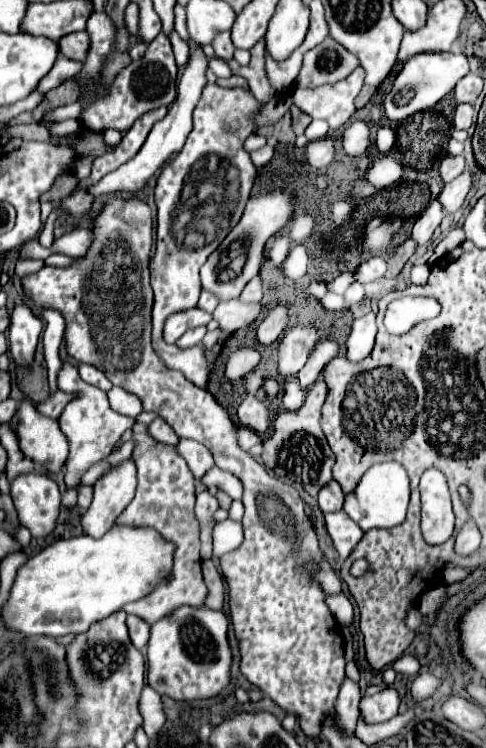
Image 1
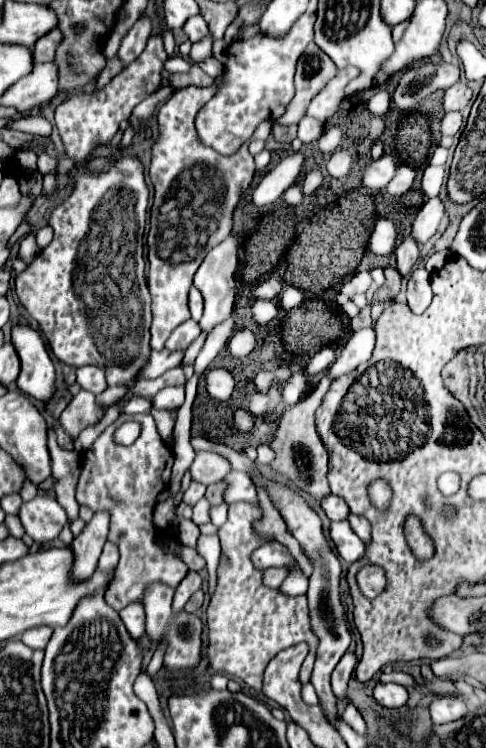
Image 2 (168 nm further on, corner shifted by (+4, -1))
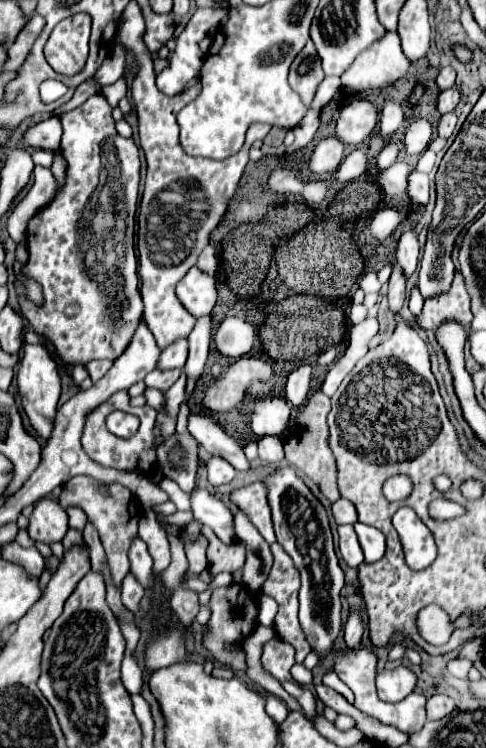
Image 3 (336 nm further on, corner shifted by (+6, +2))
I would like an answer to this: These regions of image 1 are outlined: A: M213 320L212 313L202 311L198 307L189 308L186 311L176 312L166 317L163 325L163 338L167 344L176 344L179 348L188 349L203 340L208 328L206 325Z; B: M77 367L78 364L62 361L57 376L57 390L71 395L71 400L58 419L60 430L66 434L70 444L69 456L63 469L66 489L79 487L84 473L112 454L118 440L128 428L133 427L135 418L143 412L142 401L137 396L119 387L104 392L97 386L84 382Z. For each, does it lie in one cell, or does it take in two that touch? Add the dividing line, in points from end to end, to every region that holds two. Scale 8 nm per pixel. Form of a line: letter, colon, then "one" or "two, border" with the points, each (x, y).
A: two, border (205, 325), (190, 328), (176, 343)
B: two, border (107, 393), (109, 405), (115, 411), (134, 418)

